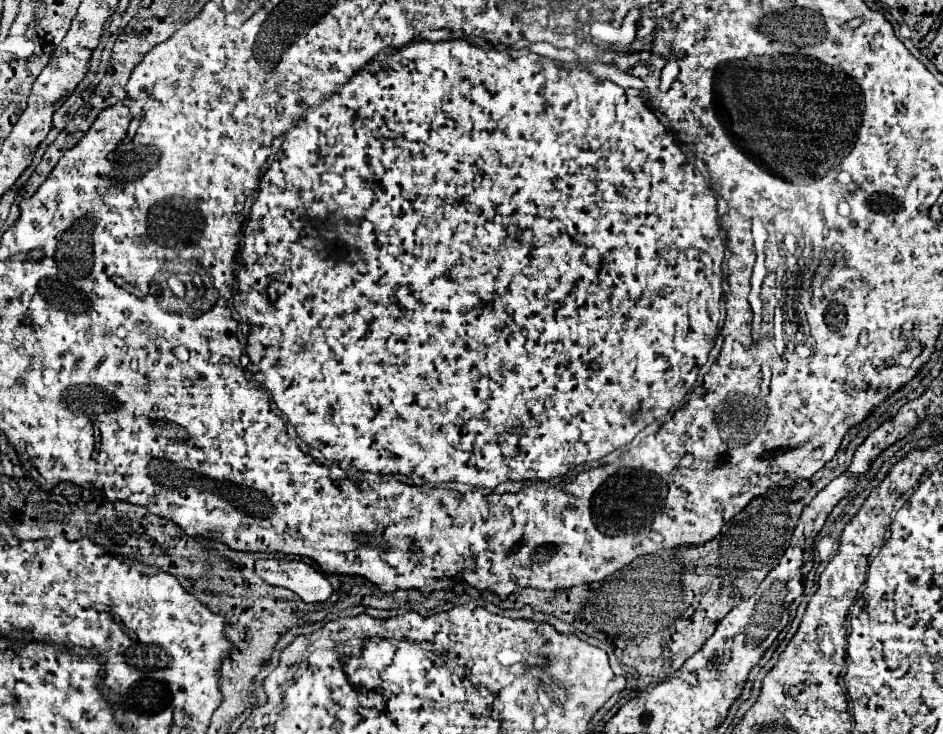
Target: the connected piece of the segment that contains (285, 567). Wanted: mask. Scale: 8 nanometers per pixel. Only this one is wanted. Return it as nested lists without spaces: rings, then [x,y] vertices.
[[[259,559],[255,563],[255,569],[257,575],[269,585],[291,589],[305,603],[327,601],[333,593],[333,585],[327,581],[327,575],[303,561]]]

